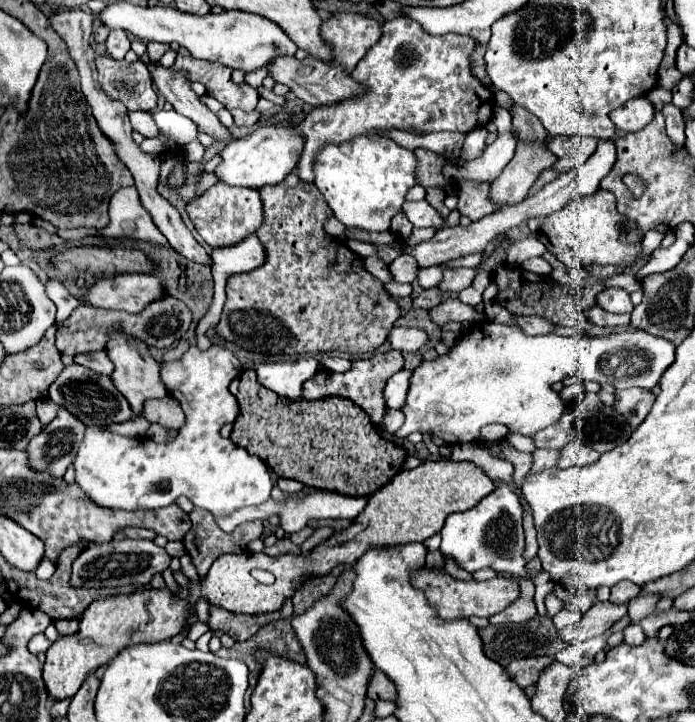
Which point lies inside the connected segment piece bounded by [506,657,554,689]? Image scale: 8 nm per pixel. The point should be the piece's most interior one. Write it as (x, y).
(525, 672)

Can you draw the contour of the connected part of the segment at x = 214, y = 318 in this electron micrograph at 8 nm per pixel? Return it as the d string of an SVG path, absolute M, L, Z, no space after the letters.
M250 235L250 237L246 237L246 241L234 245L232 249L212 251L212 257L214 257L214 267L212 267L214 303L212 303L208 315L200 321L200 325L196 328L197 346L200 349L208 349L212 345L205 333L208 327L216 325L220 319L220 313L224 307L224 281L232 273L248 273L248 271L262 267L262 263L266 263L266 249L258 237Z

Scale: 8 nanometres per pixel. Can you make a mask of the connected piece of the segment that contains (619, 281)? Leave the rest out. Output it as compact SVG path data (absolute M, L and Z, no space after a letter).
M630 273L612 275L612 277L608 277L608 279L604 281L604 285L606 285L606 287L622 287L622 289L626 289L628 293L634 293L636 289L640 289L640 285L636 283L634 275L630 275Z

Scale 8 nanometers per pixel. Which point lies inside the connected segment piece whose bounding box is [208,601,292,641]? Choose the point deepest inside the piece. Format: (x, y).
(241, 628)

